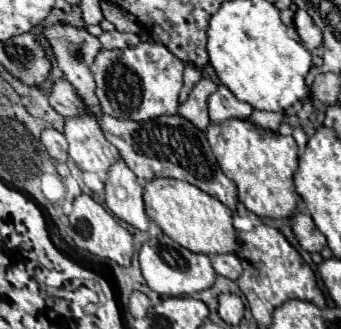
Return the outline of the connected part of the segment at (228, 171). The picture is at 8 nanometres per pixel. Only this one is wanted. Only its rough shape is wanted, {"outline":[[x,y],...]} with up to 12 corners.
{"outline":[[249,120],[209,124],[207,140],[239,200],[289,218],[297,142]]}

